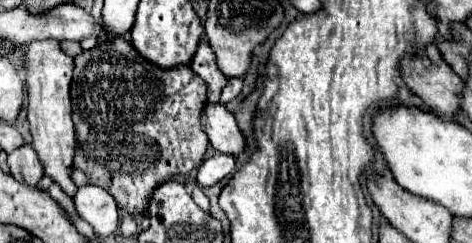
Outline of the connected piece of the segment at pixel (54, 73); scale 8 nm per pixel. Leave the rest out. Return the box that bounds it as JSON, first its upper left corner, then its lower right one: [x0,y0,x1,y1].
[24,39,76,197]

